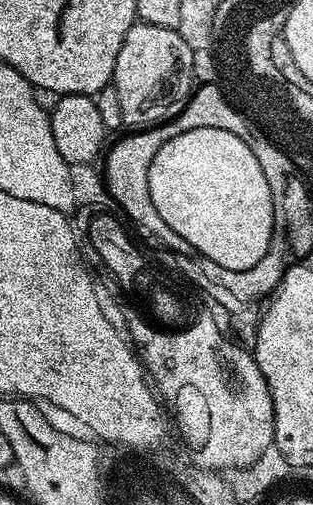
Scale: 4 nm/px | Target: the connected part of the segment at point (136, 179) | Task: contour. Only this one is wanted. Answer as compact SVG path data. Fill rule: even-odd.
M199 86L192 90L191 98L187 100L188 105L183 106L183 112L173 116L171 119L164 119L156 127L146 129L135 129L124 139L119 139L115 144L108 146L105 151L105 158L101 163L103 183L106 187L106 194L110 202L115 202L129 218L136 228L141 225L159 225L157 221L157 205L153 205L153 193L149 193L149 165L153 165L153 157L157 157L157 149L165 145L165 141L173 141L175 131L179 127L191 127L201 129L199 123L207 123L207 91L202 91Z

